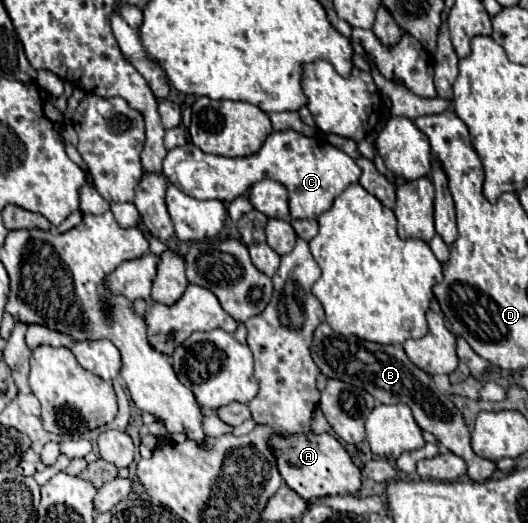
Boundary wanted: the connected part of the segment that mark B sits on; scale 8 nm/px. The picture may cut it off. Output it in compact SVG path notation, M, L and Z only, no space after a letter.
M323 322L315 330L311 354L313 354L315 364L327 378L337 378L337 380L361 386L367 392L371 392L375 400L379 400L381 404L389 404L393 402L393 398L397 402L405 402L411 408L421 430L431 432L447 450L451 450L453 454L465 460L467 476L473 482L485 482L493 476L495 462L477 456L471 448L471 442L469 442L471 432L465 424L463 412L453 404L453 400L447 394L437 390L433 378L427 372L411 364L411 360L405 356L401 346L393 346L393 344L383 346L383 344L359 340L355 336L339 336L337 332L329 328L327 322Z

